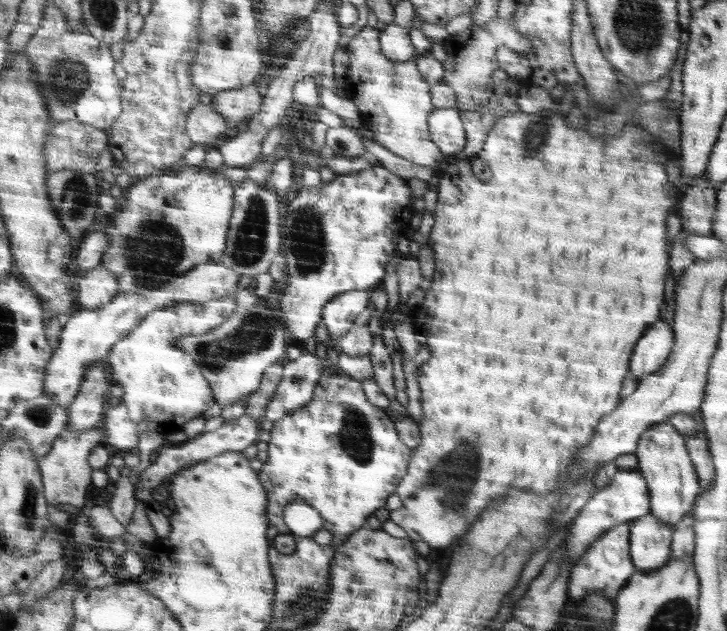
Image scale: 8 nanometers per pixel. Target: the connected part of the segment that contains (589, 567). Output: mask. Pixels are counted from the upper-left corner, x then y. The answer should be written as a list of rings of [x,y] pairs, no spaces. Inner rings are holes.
[[[628,521],[622,526],[608,530],[606,534],[599,537],[594,545],[588,547],[587,552],[575,564],[571,573],[566,603],[584,600],[584,596],[582,596],[584,592],[602,593],[610,601],[616,602],[616,594],[622,590],[626,580],[629,580],[630,576],[634,574],[633,560],[630,560],[631,524],[632,522]]]

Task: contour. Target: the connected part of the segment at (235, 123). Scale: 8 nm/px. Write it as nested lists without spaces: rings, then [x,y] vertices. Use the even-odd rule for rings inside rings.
[[[255,80],[250,86],[242,86],[236,90],[224,90],[214,97],[212,105],[224,115],[227,134],[236,134],[243,129],[250,116],[261,109],[262,92],[258,90],[258,82],[259,80]]]

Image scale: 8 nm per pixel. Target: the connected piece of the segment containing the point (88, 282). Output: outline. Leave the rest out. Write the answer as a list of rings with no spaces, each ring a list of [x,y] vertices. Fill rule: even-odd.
[[[106,265],[90,269],[84,277],[77,280],[77,285],[80,289],[81,310],[102,308],[121,294],[120,277]]]

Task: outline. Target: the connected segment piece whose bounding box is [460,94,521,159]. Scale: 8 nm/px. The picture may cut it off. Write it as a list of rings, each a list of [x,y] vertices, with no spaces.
[[[494,94],[486,104],[480,105],[472,111],[460,112],[467,135],[466,148],[460,156],[469,159],[482,153],[488,133],[494,128],[496,121],[507,114],[516,112],[521,113],[514,97],[507,95],[497,98]]]

